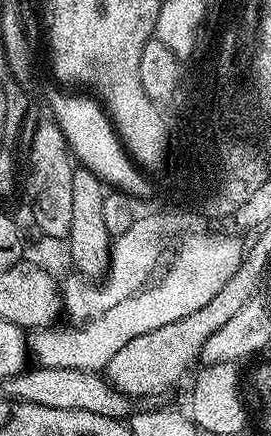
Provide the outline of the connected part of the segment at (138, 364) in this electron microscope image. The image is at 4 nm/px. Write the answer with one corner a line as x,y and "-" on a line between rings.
213,296
213,300
209,300
209,304
205,304
197,312
189,312
189,316
173,320
173,324
161,324
161,328
133,336
133,340
129,340
125,348
117,348
117,352
113,352
113,360
107,362
107,381
128,396
153,394
173,385
190,368
191,361
200,357
205,340
209,340
209,336
237,312
238,310
227,310
227,314
223,314
223,310
219,310
219,298

